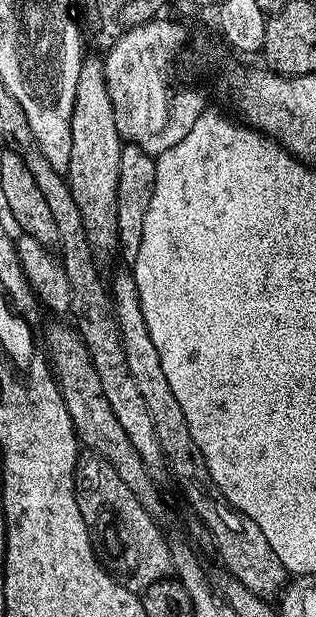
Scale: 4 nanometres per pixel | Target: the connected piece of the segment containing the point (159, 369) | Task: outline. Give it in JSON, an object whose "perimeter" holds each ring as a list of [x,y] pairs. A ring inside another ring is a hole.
{"perimeter":[[[129,269],[122,271],[108,282],[110,302],[114,305],[114,319],[120,328],[120,336],[124,344],[124,360],[128,360],[128,372],[132,372],[132,380],[136,380],[136,388],[140,388],[140,396],[144,396],[144,404],[148,404],[148,412],[152,414],[152,422],[156,424],[156,434],[160,438],[162,451],[165,452],[171,479],[182,489],[189,509],[210,530],[213,549],[218,549],[218,558],[223,562],[225,573],[231,574],[244,588],[261,598],[269,599],[270,594],[277,595],[287,585],[288,572],[280,564],[280,556],[272,552],[268,540],[264,540],[264,532],[256,528],[253,520],[248,520],[239,510],[230,505],[230,501],[216,488],[216,484],[208,472],[200,448],[192,440],[188,431],[187,420],[181,411],[180,403],[168,379],[164,377],[164,368],[160,365],[160,352],[156,352],[156,344],[152,344],[152,336],[148,336],[148,324],[144,324],[144,312],[140,308],[140,292],[136,288],[136,280]]]}

